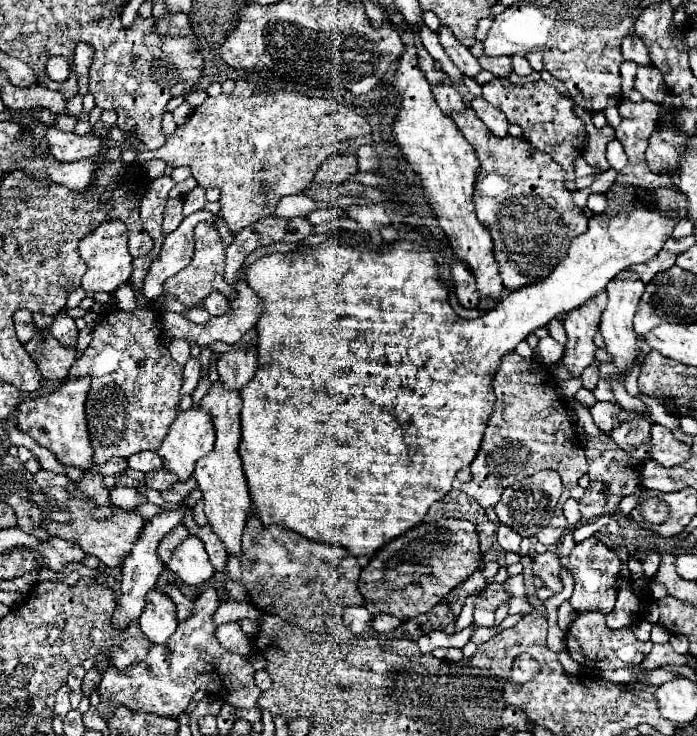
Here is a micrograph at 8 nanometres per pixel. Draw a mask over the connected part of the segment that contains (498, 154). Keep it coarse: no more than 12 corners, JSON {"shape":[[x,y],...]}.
{"shape":[[451,111],[475,147],[473,203],[507,291],[587,229],[561,165]]}

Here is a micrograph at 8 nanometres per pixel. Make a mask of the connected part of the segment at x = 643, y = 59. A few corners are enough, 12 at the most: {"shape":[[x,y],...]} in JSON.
{"shape":[[637,35],[625,37],[623,57],[637,65],[649,63],[649,51]]}

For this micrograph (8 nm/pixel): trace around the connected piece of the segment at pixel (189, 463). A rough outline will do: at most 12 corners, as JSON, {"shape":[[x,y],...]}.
{"shape":[[181,411],[159,447],[163,467],[187,481],[215,441],[211,415]]}

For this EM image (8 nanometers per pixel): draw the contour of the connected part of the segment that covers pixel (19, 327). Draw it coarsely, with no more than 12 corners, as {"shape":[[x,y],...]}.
{"shape":[[29,311],[13,315],[21,345],[33,339],[35,323]]}

